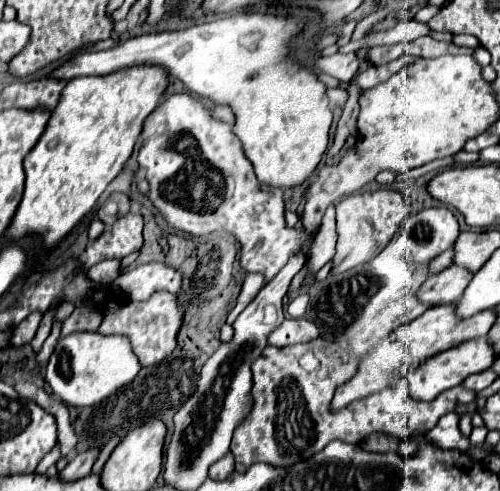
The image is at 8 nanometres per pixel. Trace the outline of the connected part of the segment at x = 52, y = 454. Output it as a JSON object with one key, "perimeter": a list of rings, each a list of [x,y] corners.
{"perimeter":[[[56,443],[56,445],[52,447],[52,451],[48,451],[48,453],[44,455],[44,459],[38,463],[36,473],[46,473],[46,469],[48,469],[50,465],[54,465],[58,459],[60,459],[60,445]]]}

